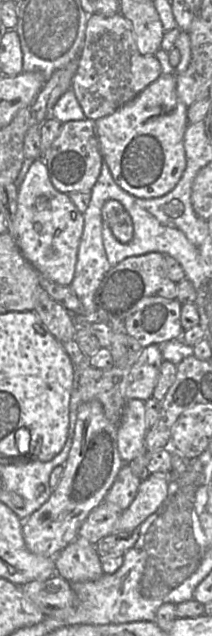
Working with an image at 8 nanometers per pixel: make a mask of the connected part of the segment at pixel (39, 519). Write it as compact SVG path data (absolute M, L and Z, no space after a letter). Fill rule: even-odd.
M98 400L80 405L61 480L49 499L23 520L22 532L29 551L45 557L55 557L78 538L82 523L104 502L120 469L125 465L117 445L120 421L121 414L109 415Z

